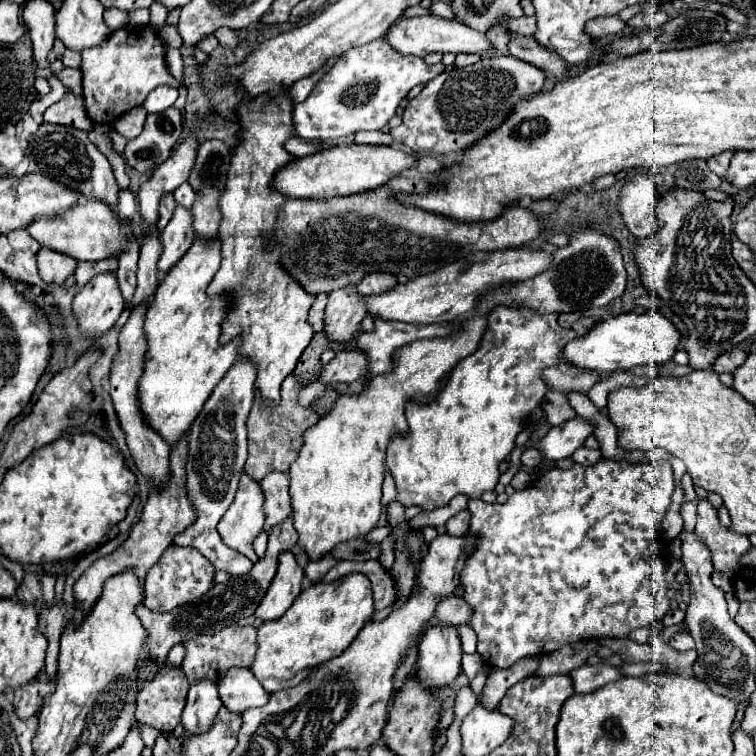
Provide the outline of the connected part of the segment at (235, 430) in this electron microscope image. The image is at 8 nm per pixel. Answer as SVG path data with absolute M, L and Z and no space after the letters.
M236 361L214 387L210 399L202 407L202 413L192 423L188 431L190 457L186 463L186 487L192 503L196 505L198 517L186 531L182 531L182 535L178 533L178 537L174 537L176 545L198 549L214 565L214 569L230 575L246 575L252 569L252 561L246 555L230 549L222 541L216 527L234 499L238 479L246 463L246 419L254 401L256 375L258 373L250 361Z

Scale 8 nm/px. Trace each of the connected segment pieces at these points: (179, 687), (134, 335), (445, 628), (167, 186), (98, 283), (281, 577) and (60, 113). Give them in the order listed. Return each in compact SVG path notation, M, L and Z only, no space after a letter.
M166 661L166 665L152 679L144 681L144 687L136 699L136 719L140 723L148 723L150 727L162 729L164 733L174 731L180 723L186 693L188 681L182 667L174 667Z
M152 297L150 301L142 307L142 309L132 309L126 325L120 331L120 353L114 361L112 373L110 373L110 395L114 401L114 409L118 413L120 425L126 433L126 443L130 449L130 455L134 457L138 469L148 475L156 485L164 485L168 481L170 475L170 465L168 465L168 443L160 437L160 433L156 433L148 423L144 413L140 413L140 399L138 399L138 381L140 375L144 371L144 363L146 363L146 349L148 349L148 341L144 337L144 321L146 321L146 313L152 305Z
M440 623L426 631L420 641L416 677L426 687L450 685L460 673L462 647L458 641L458 629L454 625Z
M190 133L174 151L172 155L158 165L154 175L138 189L140 213L142 213L142 233L148 231L158 221L158 201L164 193L172 193L178 185L188 181L190 169L198 157L200 139L196 133Z
M100 273L74 297L74 313L84 335L102 335L114 327L124 307L116 273Z
M290 551L280 553L278 573L270 589L266 591L266 597L260 601L256 609L256 617L264 621L280 619L290 609L298 593L302 591L302 577L304 577L304 571L296 565L294 555Z
M66 91L58 103L54 103L46 109L44 121L46 123L70 125L70 127L84 129L84 131L90 131L90 127L92 127L92 121L88 119L86 109L84 109L84 97L74 95L70 91Z

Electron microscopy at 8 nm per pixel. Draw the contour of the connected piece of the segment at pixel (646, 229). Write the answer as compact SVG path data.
M636 175L620 191L620 215L634 237L650 237L656 231L654 207L658 191L648 175Z

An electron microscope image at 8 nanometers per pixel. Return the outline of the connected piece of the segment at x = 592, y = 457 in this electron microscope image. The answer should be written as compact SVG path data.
M586 447L578 449L578 451L572 455L572 459L574 459L576 463L582 463L582 465L594 465L600 457L602 457L600 449L586 449Z

